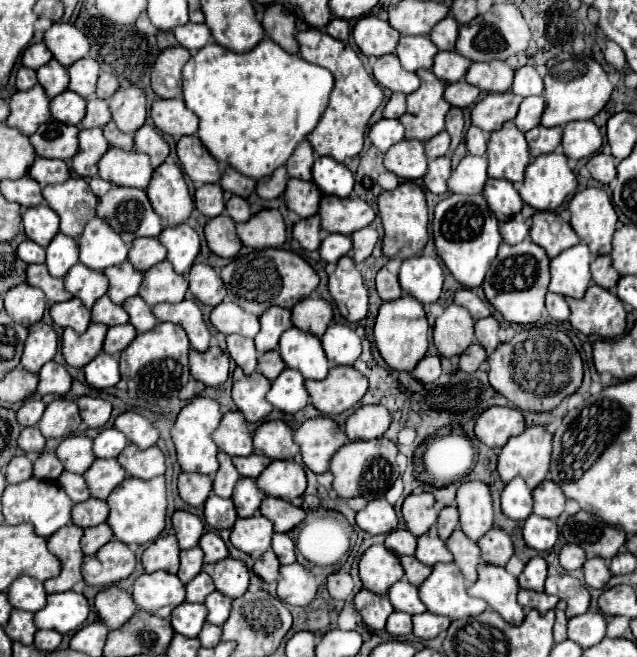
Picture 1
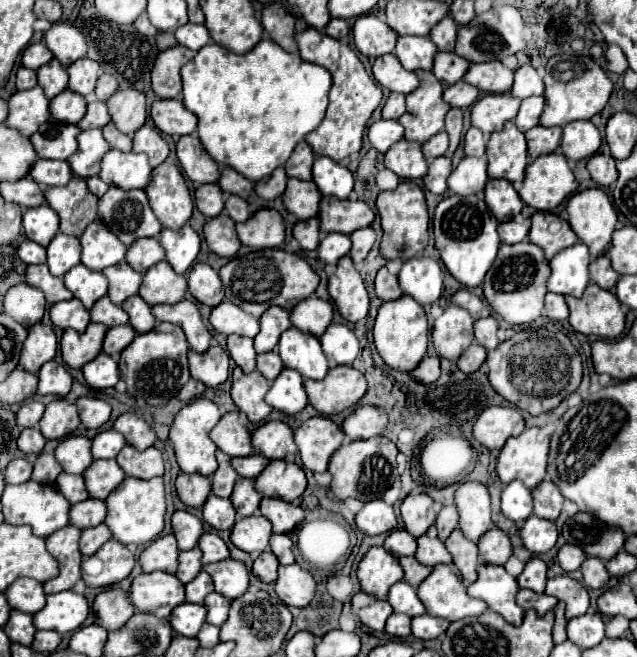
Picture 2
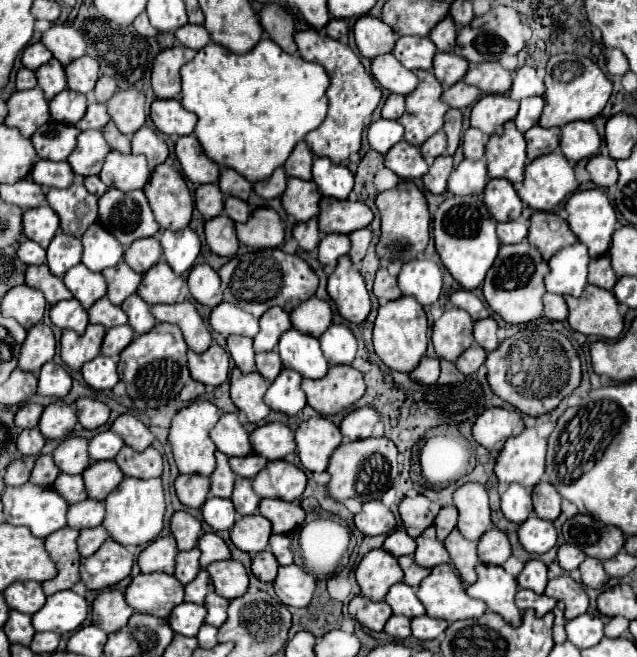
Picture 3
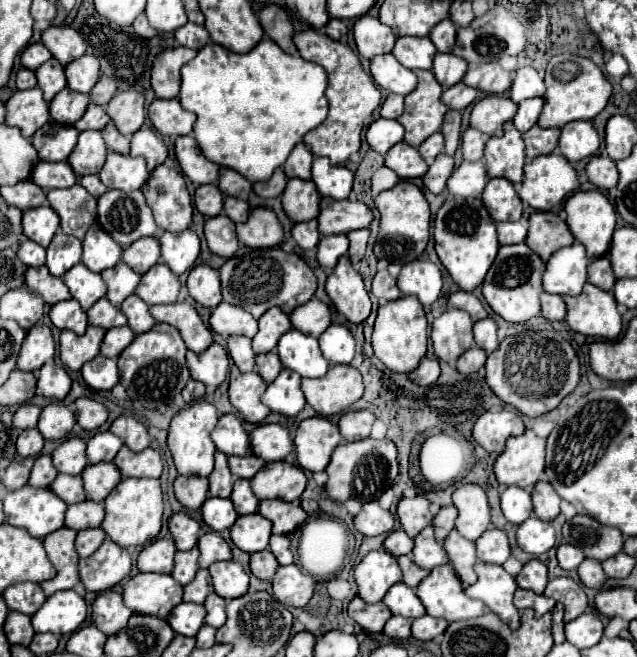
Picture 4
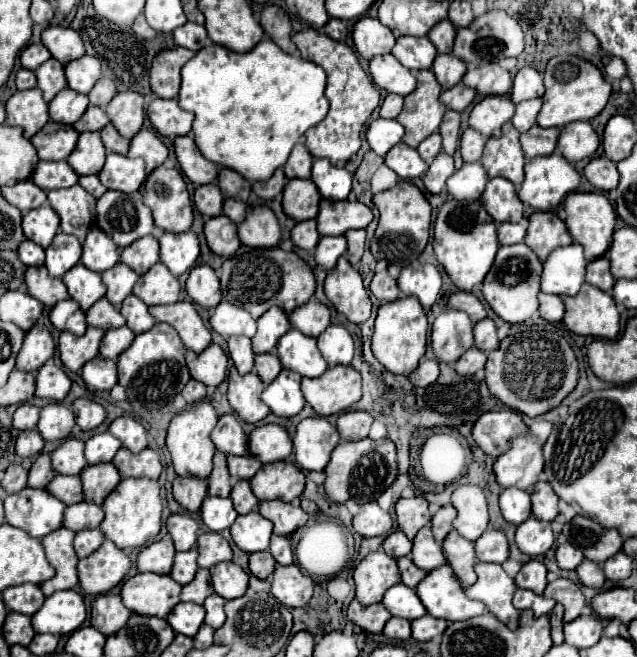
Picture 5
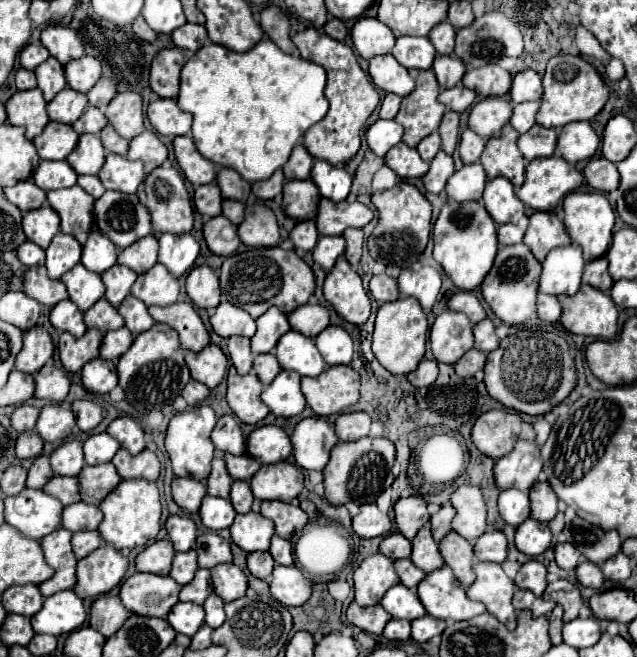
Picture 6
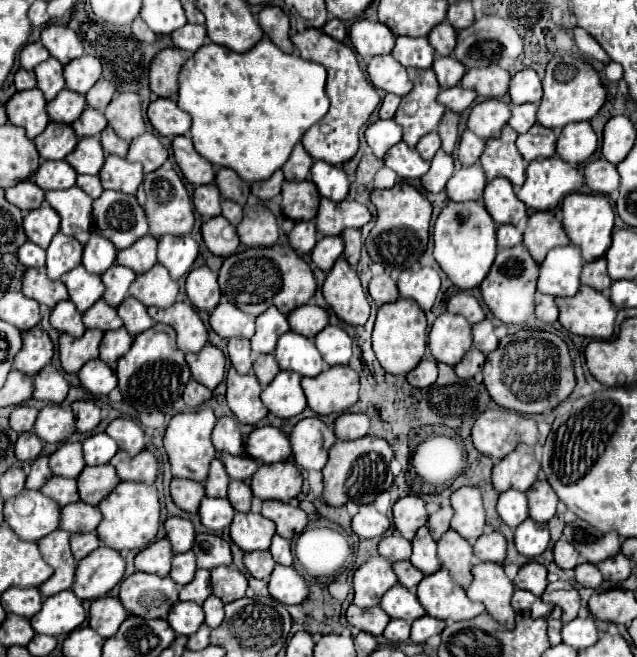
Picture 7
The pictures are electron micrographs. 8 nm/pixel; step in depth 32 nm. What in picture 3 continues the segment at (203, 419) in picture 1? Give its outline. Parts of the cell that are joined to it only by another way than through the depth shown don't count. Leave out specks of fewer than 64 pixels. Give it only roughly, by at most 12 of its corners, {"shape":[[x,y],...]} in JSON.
{"shape":[[194,400],[168,434],[180,474],[210,476],[220,418],[208,400]]}

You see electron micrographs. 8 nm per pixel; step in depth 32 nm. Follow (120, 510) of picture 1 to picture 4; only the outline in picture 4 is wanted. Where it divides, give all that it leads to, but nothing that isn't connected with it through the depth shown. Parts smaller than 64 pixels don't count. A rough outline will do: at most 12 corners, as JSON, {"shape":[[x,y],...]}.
{"shape":[[124,478],[104,500],[100,528],[122,548],[162,528],[160,482]]}

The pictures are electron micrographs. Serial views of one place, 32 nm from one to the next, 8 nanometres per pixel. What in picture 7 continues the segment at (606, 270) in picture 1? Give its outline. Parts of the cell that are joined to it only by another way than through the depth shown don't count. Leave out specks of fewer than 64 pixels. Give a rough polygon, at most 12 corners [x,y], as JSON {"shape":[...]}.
{"shape":[[606,258],[588,262],[580,284],[606,292],[612,284]]}

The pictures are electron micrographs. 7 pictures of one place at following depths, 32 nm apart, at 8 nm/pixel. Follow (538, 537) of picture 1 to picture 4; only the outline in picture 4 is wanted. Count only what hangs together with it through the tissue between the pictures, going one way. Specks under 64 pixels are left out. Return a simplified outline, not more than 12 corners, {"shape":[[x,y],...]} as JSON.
{"shape":[[530,516],[518,526],[524,552],[544,554],[554,546],[550,522]]}

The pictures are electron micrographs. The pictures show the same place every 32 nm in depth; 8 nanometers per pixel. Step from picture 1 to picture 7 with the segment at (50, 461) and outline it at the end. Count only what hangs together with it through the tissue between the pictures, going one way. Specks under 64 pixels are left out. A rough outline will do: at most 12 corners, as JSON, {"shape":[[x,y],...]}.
{"shape":[[40,456],[32,462],[26,478],[28,490],[40,490],[52,470],[48,458]]}

